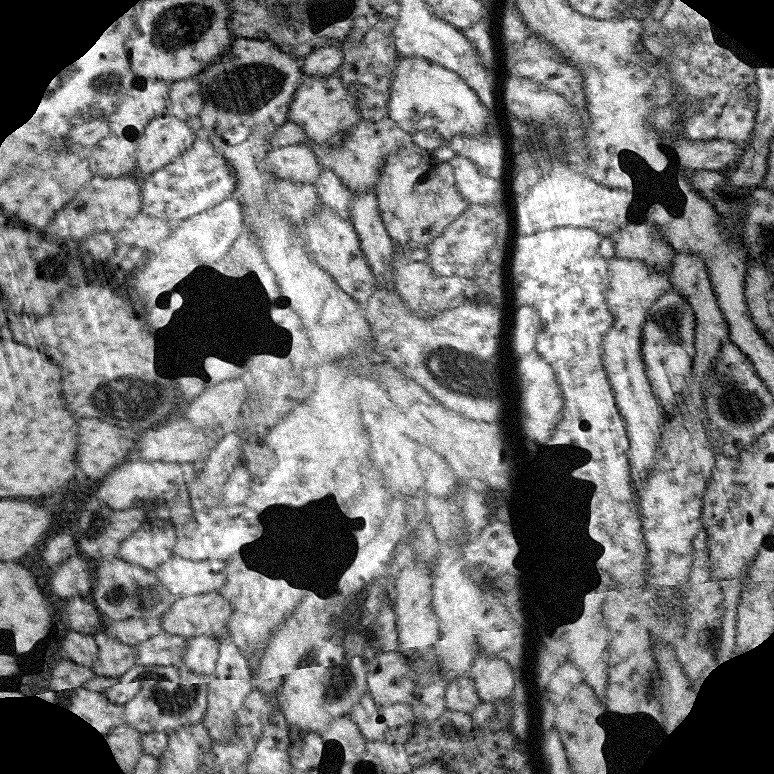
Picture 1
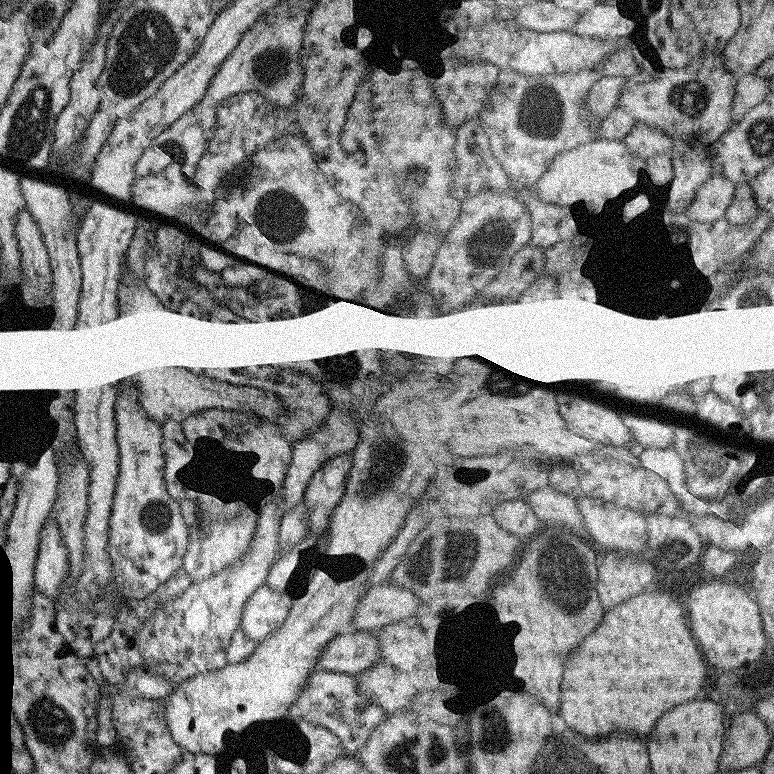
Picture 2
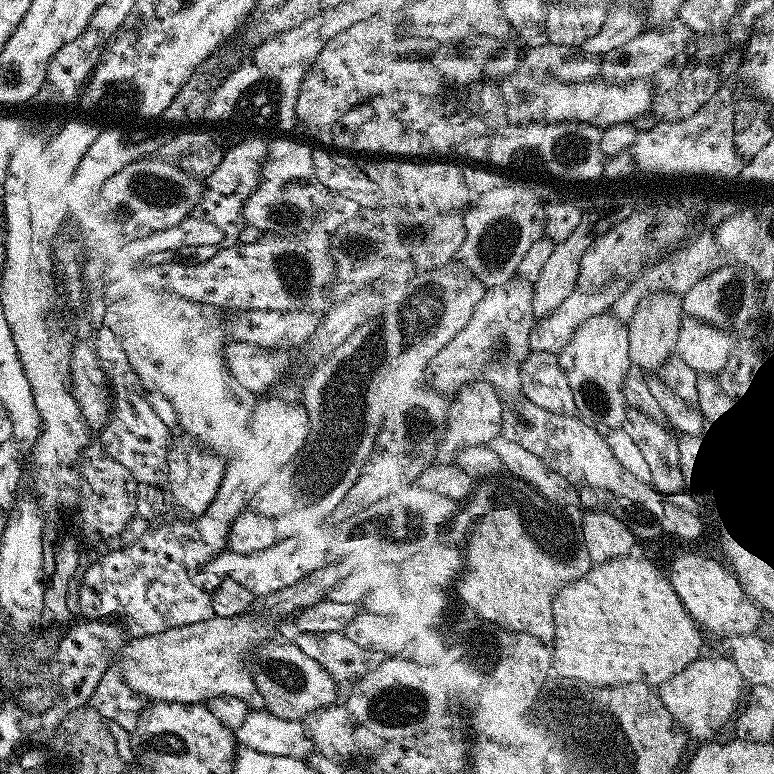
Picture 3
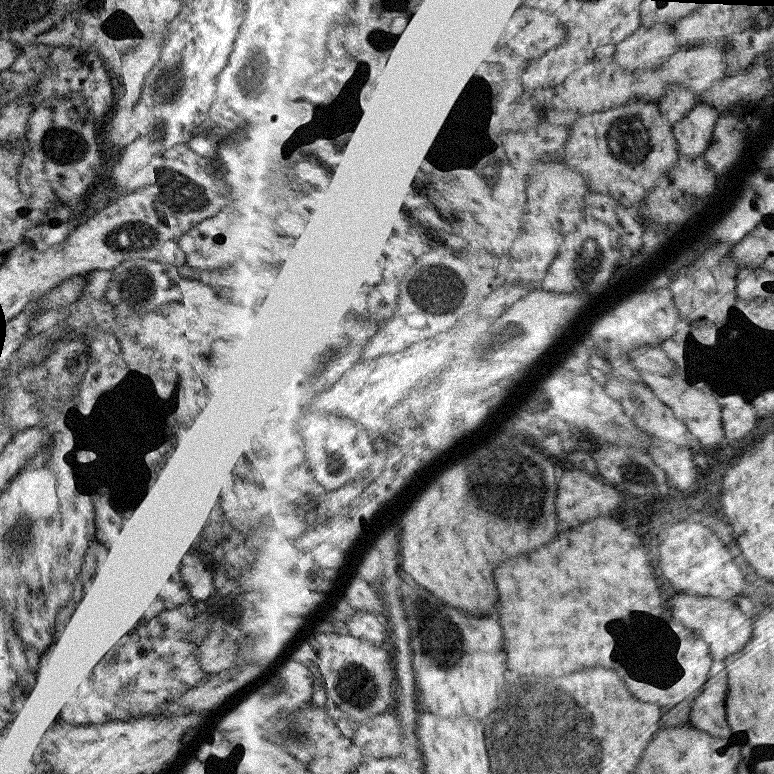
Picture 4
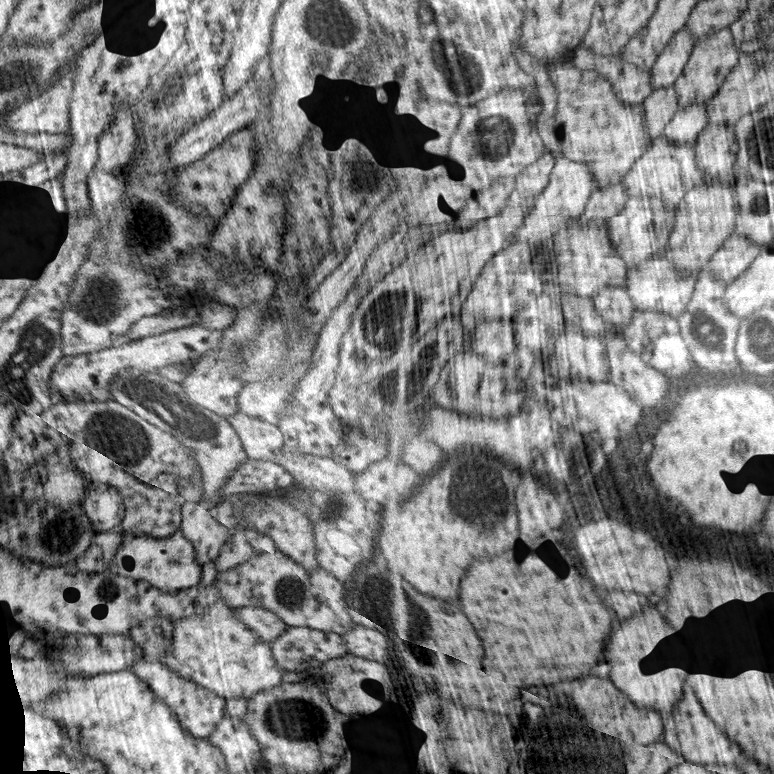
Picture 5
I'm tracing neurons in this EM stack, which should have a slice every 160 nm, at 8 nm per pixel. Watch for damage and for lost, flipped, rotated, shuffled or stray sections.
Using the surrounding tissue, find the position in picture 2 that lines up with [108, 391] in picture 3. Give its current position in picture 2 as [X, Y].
[145, 428]

